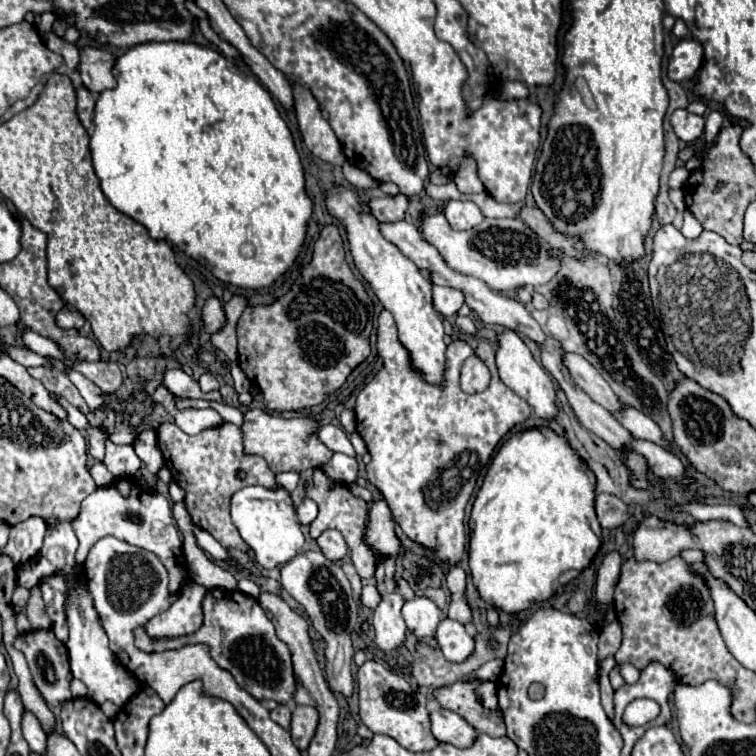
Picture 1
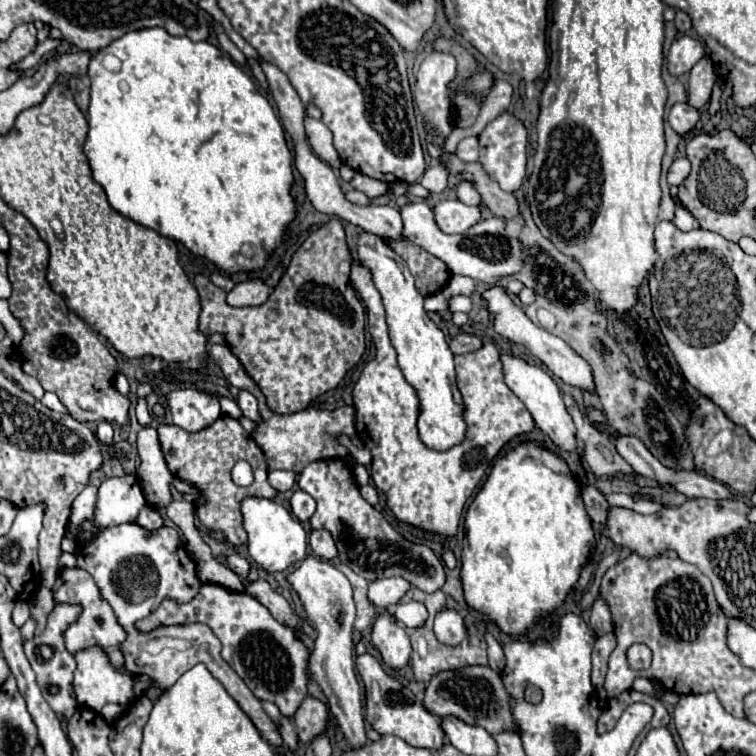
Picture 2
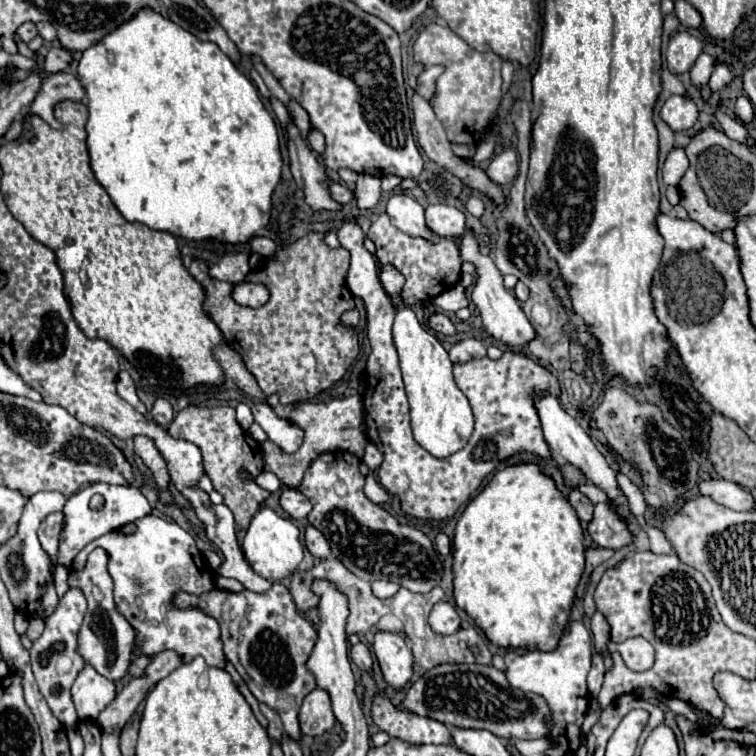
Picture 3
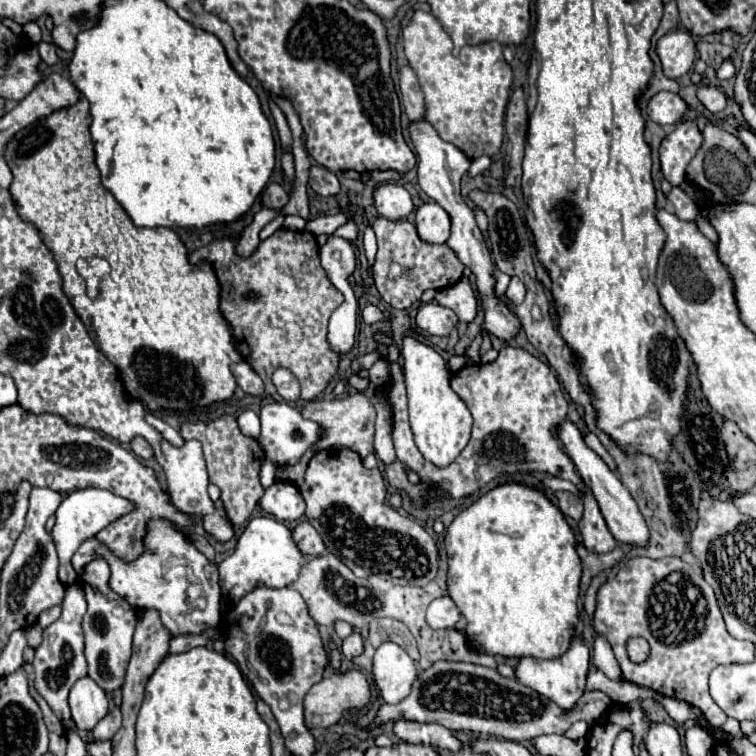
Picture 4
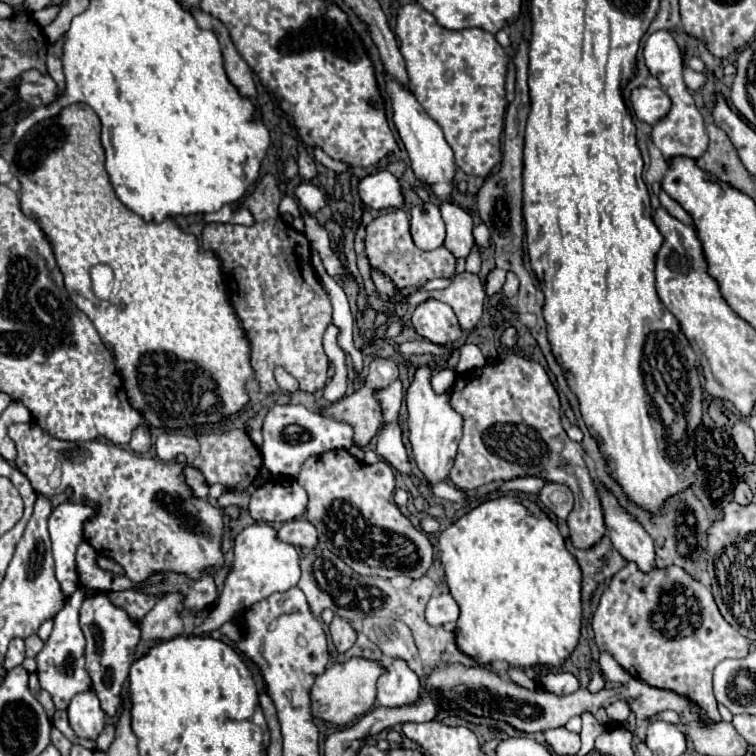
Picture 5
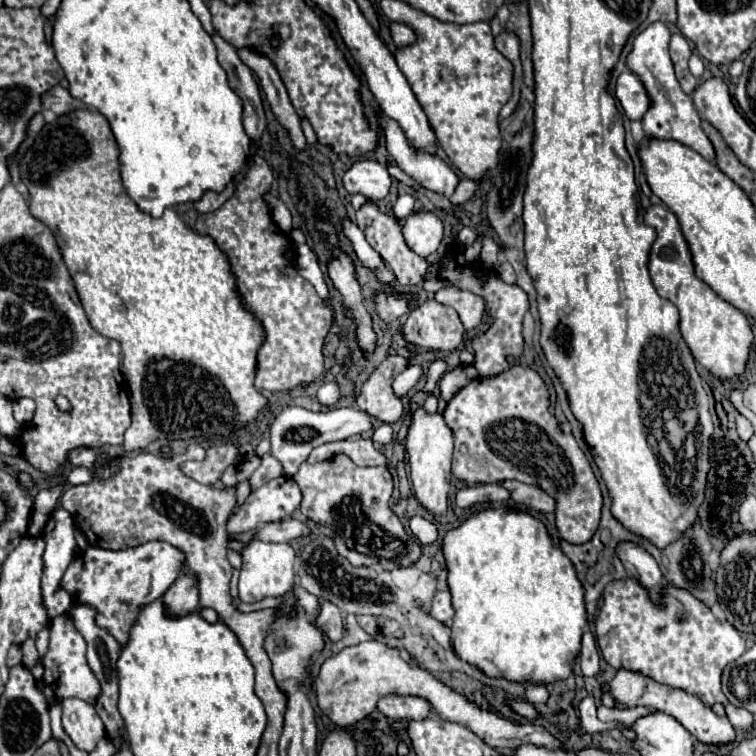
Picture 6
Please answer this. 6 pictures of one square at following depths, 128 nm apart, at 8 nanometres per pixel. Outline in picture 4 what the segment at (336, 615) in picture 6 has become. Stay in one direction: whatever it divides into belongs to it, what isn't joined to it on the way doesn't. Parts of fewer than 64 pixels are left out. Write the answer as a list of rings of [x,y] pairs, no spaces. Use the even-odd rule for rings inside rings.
[[[354,630],[348,638],[344,638],[342,642],[342,654],[344,658],[352,660],[352,656],[358,656],[362,652],[362,636]]]

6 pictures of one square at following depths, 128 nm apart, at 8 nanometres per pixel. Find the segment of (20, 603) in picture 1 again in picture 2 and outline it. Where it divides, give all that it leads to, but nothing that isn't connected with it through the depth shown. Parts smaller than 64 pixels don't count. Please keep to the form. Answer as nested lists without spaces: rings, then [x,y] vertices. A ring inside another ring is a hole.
[[[18,600],[16,602],[16,608],[14,608],[14,614],[12,614],[12,620],[16,626],[24,626],[24,622],[30,618],[30,608],[26,602]]]

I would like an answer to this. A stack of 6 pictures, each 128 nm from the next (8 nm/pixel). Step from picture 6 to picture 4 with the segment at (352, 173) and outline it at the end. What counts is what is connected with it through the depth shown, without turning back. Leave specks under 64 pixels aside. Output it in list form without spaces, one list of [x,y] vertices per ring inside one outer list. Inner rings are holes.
[[[396,182],[378,184],[372,192],[372,198],[378,214],[388,220],[404,220],[414,210],[410,192]]]

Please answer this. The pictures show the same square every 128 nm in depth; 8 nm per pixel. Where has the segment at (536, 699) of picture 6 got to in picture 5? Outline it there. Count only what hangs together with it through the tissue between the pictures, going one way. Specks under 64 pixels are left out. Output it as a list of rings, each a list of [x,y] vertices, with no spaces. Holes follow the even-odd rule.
[[[510,668],[508,670],[508,676],[510,676],[510,680],[514,682],[514,684],[518,684],[518,686],[524,686],[524,688],[528,688],[528,690],[538,690],[538,686],[536,686],[536,682],[532,680],[532,678],[528,678],[522,670],[518,670],[518,668]]]

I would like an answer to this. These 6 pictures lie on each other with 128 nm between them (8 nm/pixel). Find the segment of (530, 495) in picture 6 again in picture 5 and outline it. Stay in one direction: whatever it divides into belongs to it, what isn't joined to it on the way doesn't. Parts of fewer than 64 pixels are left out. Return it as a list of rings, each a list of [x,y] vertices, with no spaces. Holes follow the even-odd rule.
[[[546,484],[538,492],[538,498],[558,518],[566,518],[568,512],[572,510],[572,504],[574,504],[572,492],[568,492],[568,488],[564,488],[562,484]]]

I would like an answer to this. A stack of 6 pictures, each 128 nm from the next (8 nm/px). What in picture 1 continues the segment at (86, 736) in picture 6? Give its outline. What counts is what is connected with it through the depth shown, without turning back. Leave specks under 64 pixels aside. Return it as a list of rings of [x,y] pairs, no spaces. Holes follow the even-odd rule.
[[[70,588],[68,596],[68,626],[70,626],[70,640],[66,644],[68,656],[70,656],[70,666],[72,666],[72,676],[82,680],[88,688],[88,698],[96,704],[104,704],[106,700],[114,702],[118,708],[122,708],[140,688],[140,682],[116,660],[112,650],[108,648],[108,636],[98,620],[98,612],[94,610],[92,596],[86,588]]]

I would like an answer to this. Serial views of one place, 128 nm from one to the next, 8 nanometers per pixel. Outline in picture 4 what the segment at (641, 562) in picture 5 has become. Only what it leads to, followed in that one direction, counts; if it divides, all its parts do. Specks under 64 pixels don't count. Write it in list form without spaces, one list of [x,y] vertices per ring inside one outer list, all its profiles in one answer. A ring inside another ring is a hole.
[[[562,422],[558,426],[558,438],[566,450],[566,454],[572,458],[572,462],[576,464],[576,470],[578,474],[582,476],[584,484],[592,490],[594,498],[598,500],[598,506],[600,506],[600,512],[612,532],[612,536],[616,538],[616,542],[620,544],[630,544],[634,548],[646,548],[648,542],[650,542],[650,532],[648,532],[648,526],[646,526],[646,520],[642,518],[634,498],[630,496],[630,492],[620,484],[620,480],[616,478],[616,474],[602,462],[602,458],[590,450],[586,444],[584,444],[584,438],[580,434],[580,430],[572,424],[572,422]]]

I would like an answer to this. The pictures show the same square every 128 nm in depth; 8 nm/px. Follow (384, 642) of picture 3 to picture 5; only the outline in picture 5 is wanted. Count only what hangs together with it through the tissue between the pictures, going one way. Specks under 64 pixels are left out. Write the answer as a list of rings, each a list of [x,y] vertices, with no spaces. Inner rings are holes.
[[[392,660],[378,680],[378,704],[384,708],[408,706],[420,698],[420,690],[420,680],[408,664],[404,660]]]

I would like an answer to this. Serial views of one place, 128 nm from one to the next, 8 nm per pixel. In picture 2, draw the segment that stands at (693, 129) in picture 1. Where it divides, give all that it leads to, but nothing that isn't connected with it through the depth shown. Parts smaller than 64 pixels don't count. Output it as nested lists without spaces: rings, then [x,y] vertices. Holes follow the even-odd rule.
[[[688,102],[674,104],[668,114],[668,122],[678,134],[688,134],[698,124],[698,120],[700,120],[700,112],[692,108]]]

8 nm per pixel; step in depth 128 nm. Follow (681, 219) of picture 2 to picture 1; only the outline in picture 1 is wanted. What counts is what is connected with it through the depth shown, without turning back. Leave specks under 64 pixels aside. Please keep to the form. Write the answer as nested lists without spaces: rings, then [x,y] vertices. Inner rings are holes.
[[[684,210],[684,224],[682,224],[680,232],[682,232],[686,238],[696,238],[696,236],[700,236],[700,232],[702,232],[700,222],[698,222],[688,210]]]

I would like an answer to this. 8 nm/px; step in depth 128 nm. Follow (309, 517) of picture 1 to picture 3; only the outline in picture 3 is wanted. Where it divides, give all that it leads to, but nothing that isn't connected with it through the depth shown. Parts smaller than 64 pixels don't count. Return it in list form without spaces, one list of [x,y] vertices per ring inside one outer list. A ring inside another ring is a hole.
[[[284,488],[280,494],[280,508],[290,516],[290,518],[306,518],[312,506],[308,504],[308,498],[296,490],[296,488]]]

